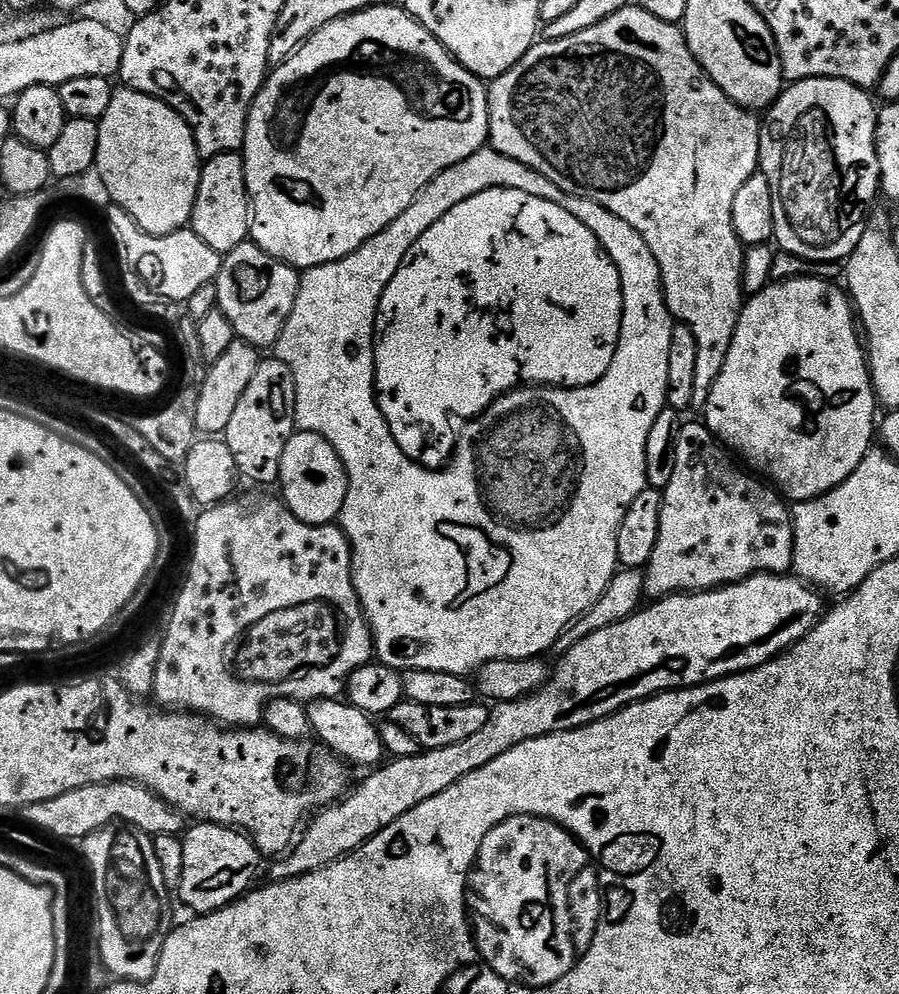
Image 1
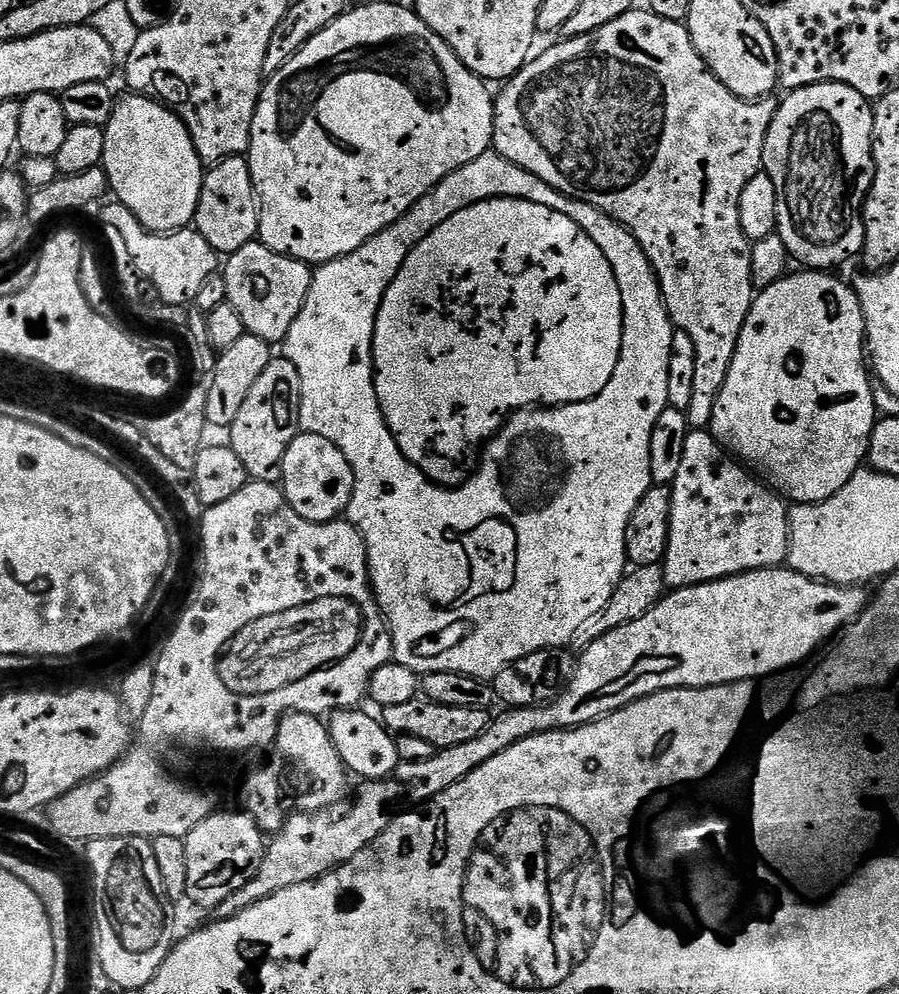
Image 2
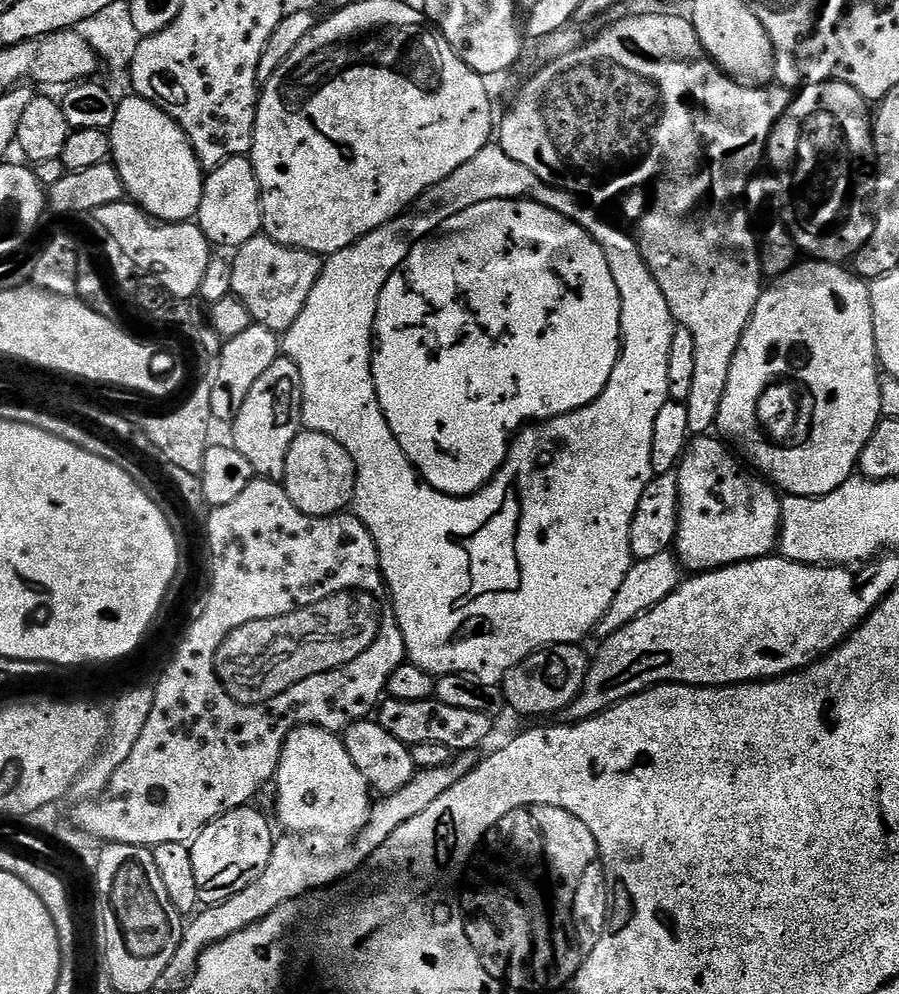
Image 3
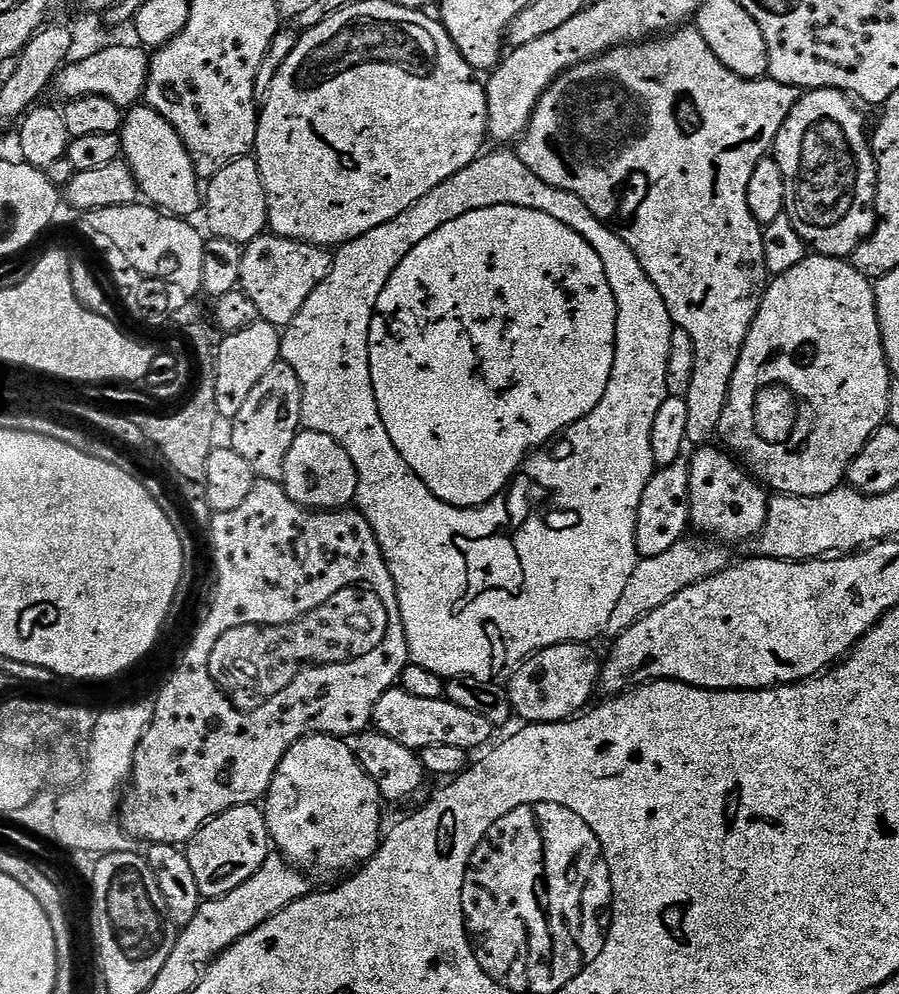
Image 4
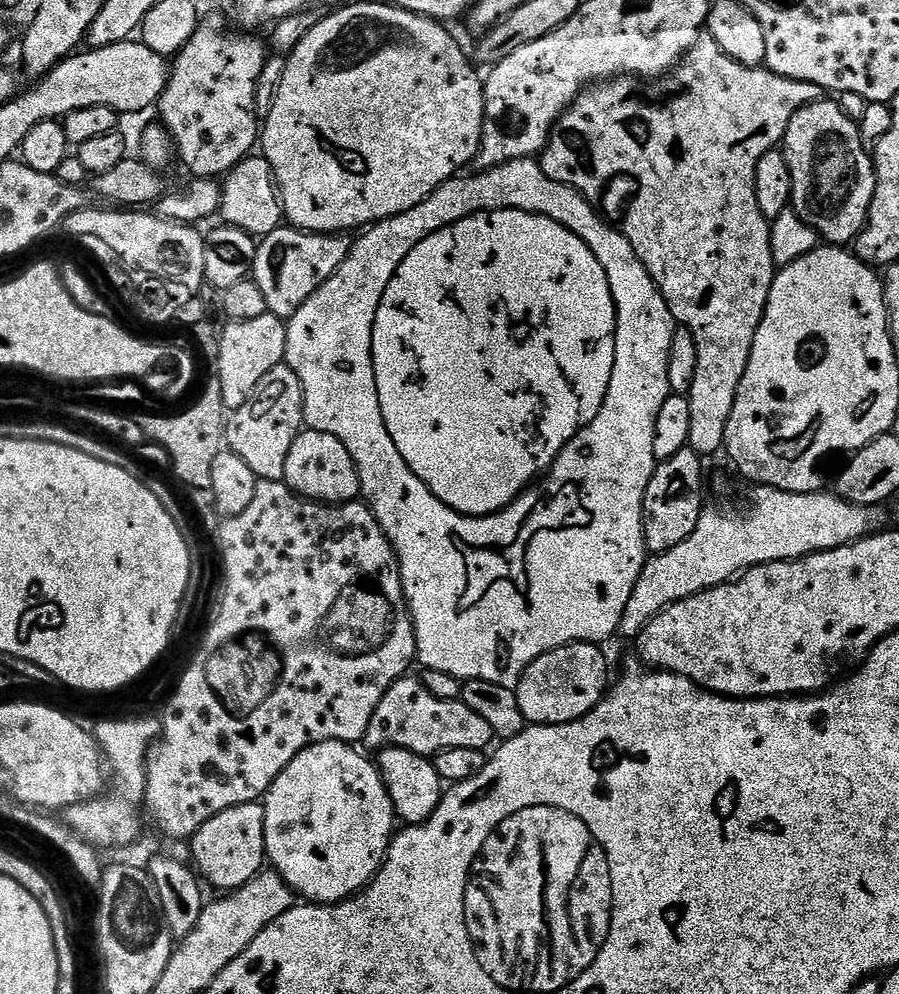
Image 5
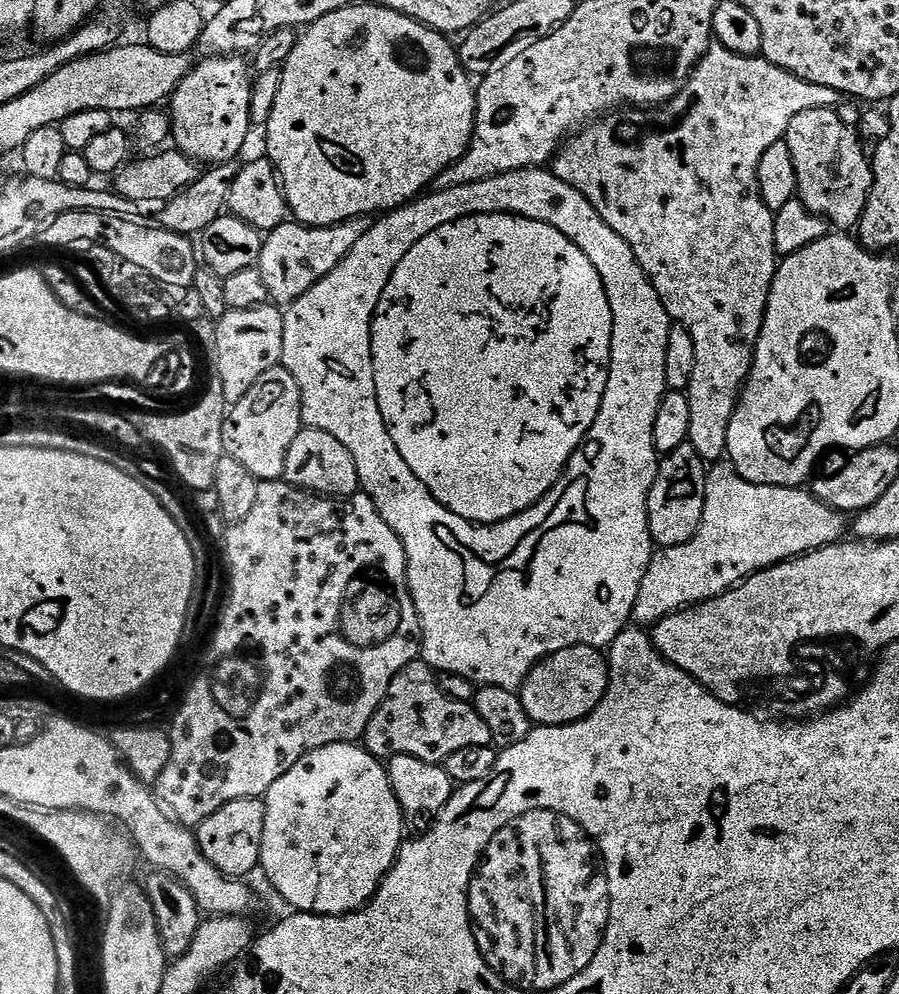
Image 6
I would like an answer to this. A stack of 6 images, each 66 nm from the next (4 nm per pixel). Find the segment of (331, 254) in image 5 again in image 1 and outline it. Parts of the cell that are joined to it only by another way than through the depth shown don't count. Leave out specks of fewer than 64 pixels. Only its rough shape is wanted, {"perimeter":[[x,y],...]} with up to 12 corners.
{"perimeter":[[245,242],[223,253],[216,307],[275,349],[301,273]]}

